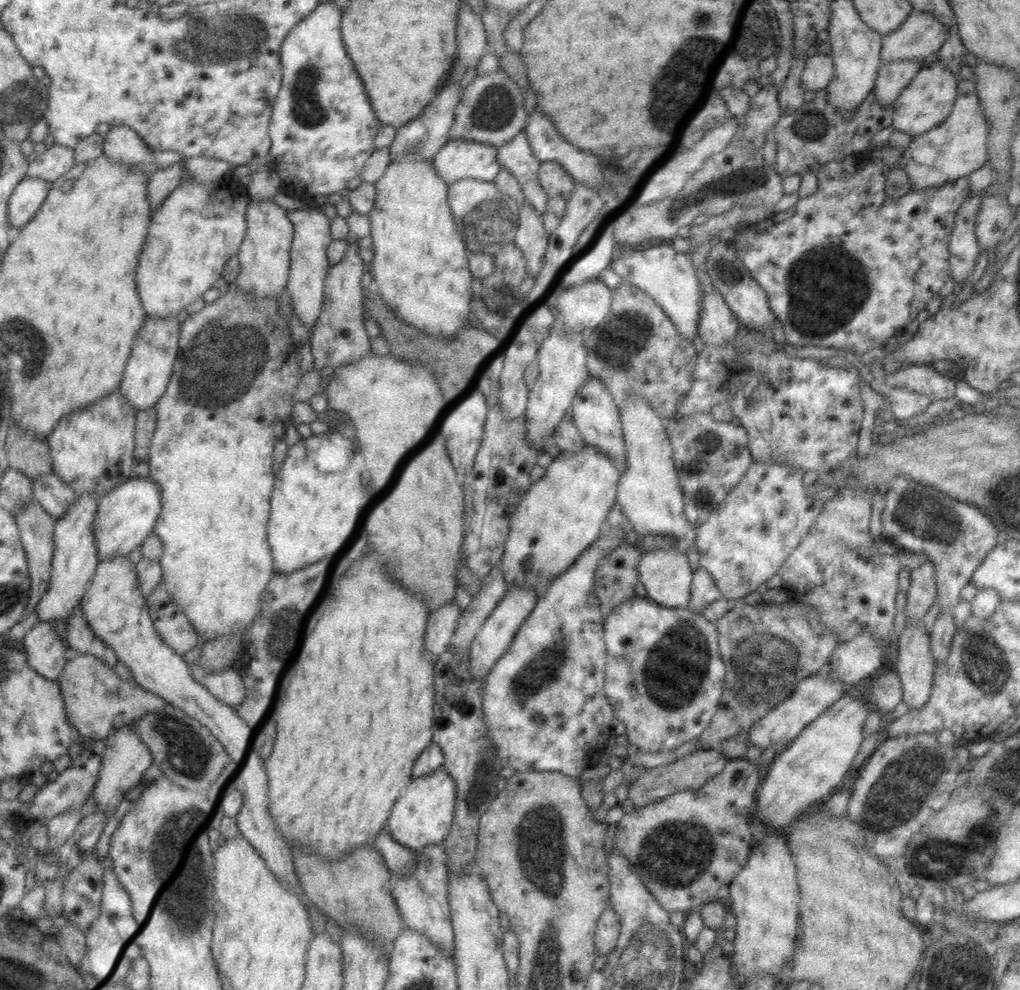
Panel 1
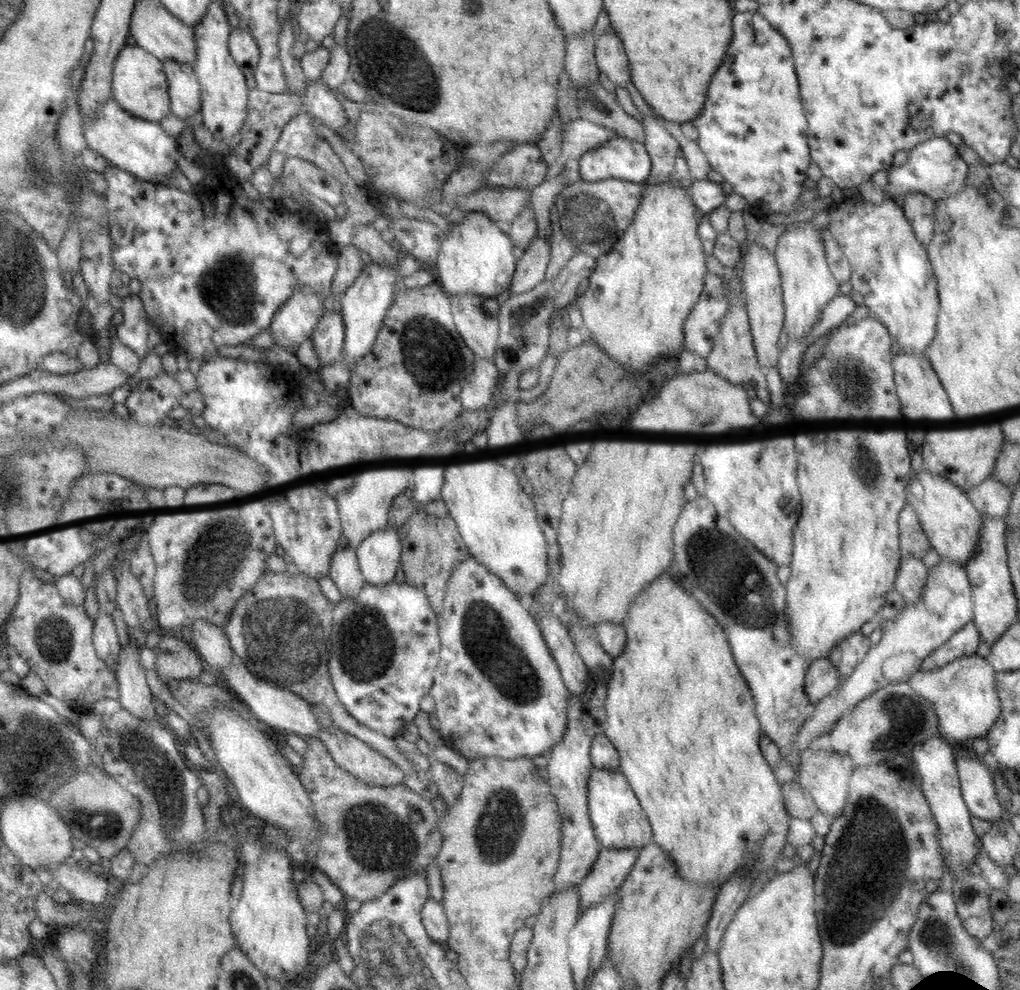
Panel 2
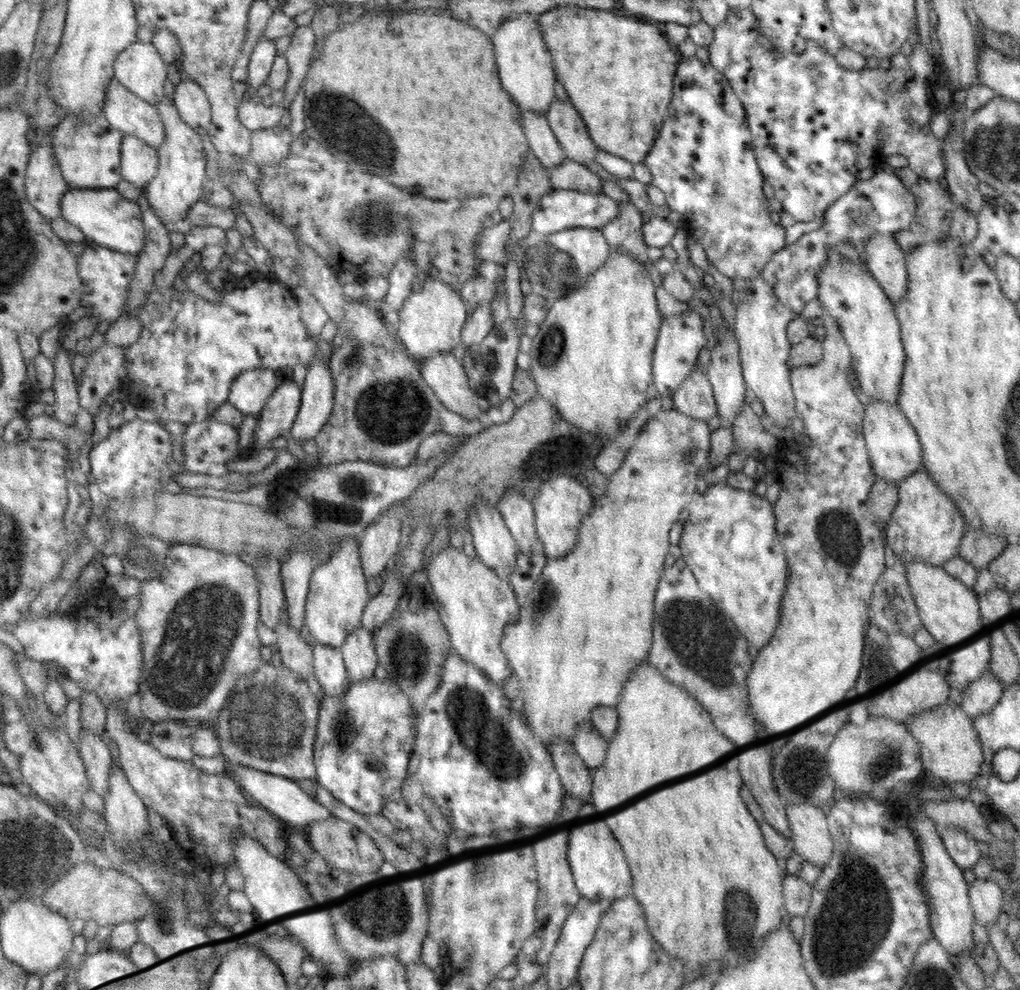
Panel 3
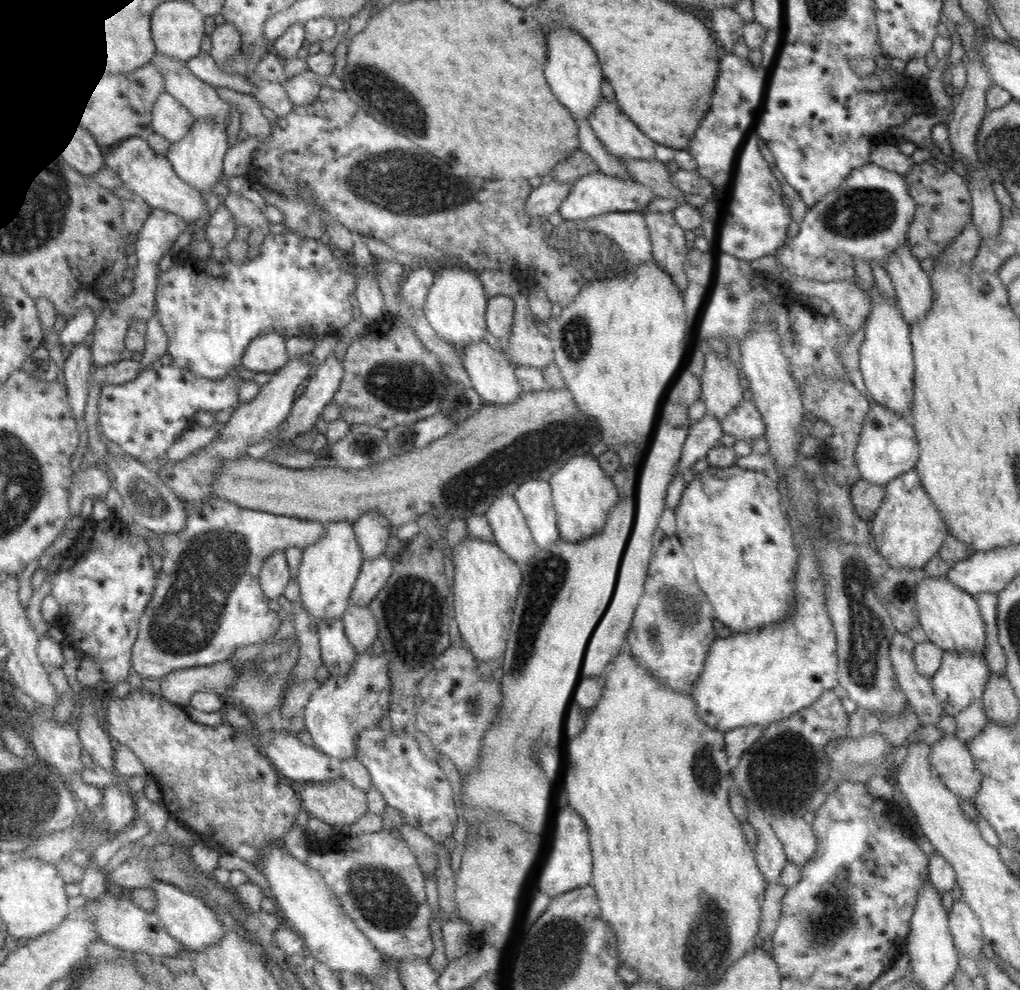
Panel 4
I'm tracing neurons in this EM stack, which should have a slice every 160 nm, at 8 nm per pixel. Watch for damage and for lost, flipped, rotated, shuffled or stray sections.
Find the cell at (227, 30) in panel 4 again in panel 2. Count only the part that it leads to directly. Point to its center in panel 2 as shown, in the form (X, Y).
(242, 46)

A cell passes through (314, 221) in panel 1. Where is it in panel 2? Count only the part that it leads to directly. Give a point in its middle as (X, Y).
(763, 288)

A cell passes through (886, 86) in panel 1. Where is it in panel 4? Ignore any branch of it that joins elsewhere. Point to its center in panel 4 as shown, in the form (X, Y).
(172, 121)

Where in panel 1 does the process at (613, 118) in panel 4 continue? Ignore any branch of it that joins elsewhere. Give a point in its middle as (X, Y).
(471, 38)

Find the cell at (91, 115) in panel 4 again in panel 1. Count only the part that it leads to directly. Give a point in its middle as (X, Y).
(926, 100)

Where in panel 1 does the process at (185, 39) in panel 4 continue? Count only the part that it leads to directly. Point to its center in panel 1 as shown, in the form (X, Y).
(880, 6)

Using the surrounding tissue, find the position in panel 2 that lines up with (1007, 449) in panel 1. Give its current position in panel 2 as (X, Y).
(49, 432)

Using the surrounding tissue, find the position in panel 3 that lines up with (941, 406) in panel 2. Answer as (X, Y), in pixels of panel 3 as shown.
(907, 426)

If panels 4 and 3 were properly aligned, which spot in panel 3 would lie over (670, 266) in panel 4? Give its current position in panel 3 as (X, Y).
(633, 284)

